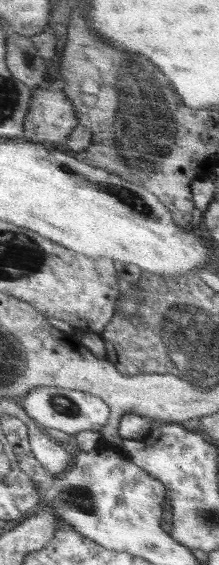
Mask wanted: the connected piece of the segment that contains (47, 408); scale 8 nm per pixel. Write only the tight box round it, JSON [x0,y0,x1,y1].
[24,387,112,437]

